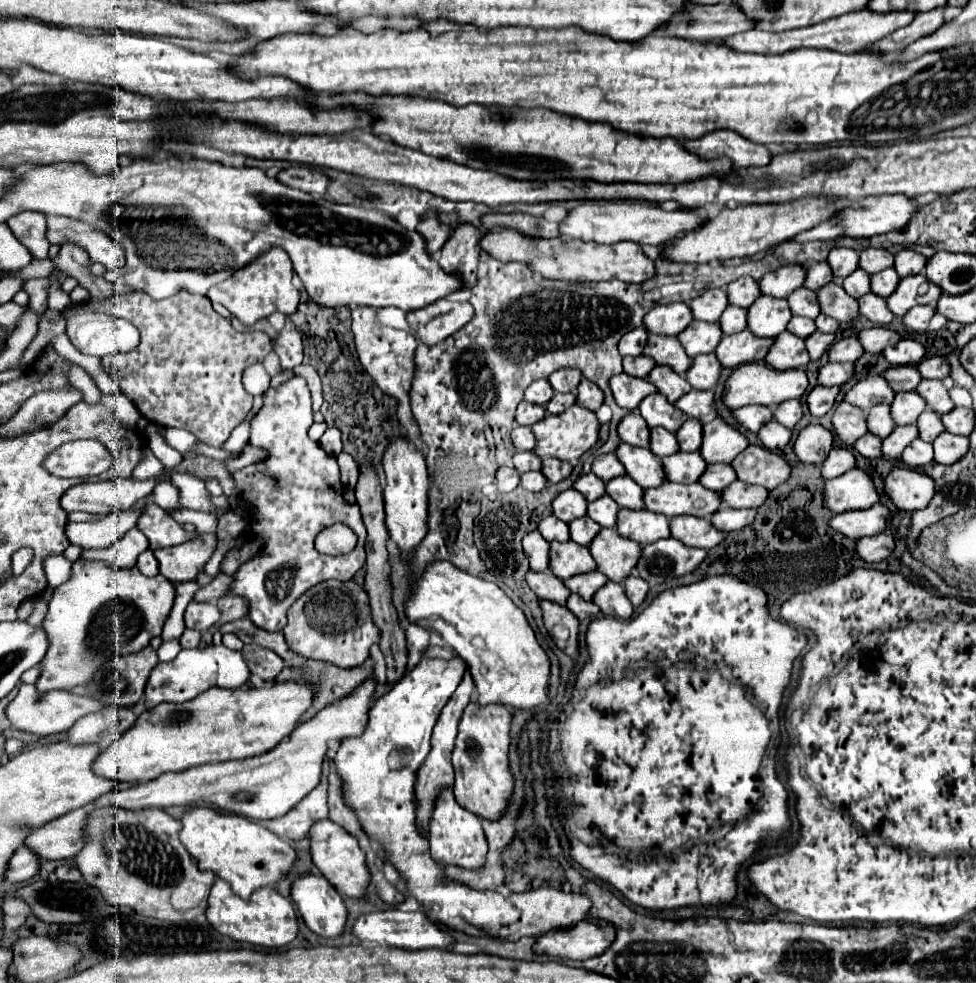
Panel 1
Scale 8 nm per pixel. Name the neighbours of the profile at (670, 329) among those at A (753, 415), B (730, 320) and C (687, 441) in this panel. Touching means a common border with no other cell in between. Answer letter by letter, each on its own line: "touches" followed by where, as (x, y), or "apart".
A: apart
B: apart
C: apart

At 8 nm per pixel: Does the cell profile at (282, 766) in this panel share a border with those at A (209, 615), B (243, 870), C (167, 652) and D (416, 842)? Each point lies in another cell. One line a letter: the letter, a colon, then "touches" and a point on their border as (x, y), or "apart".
A: apart
B: touches (222, 811)
C: apart
D: touches (363, 728)

